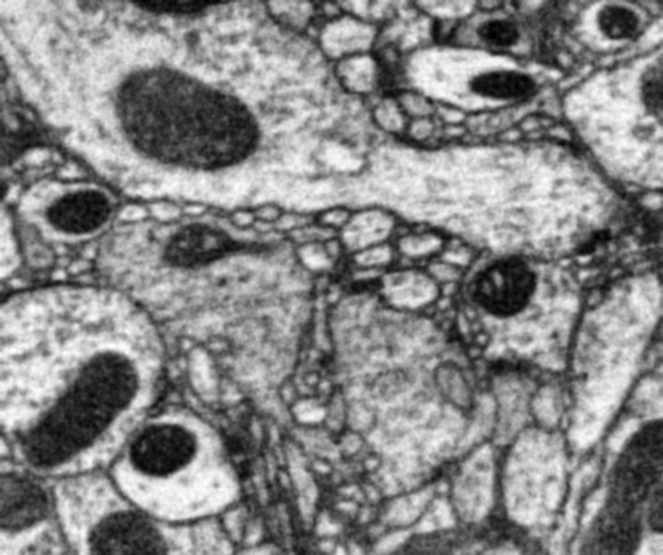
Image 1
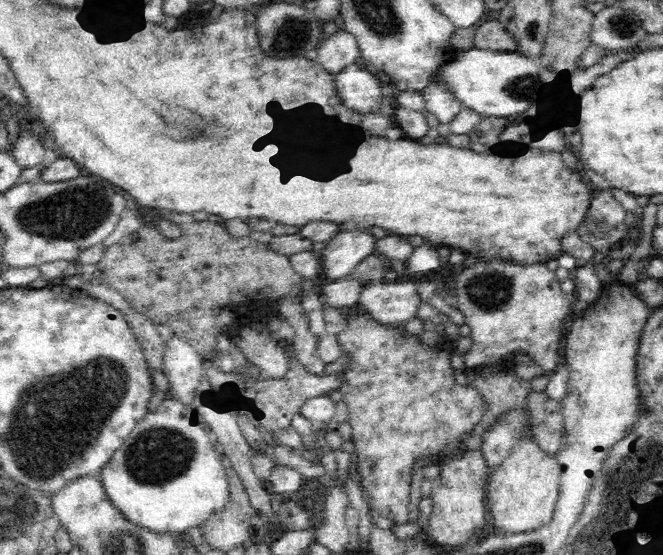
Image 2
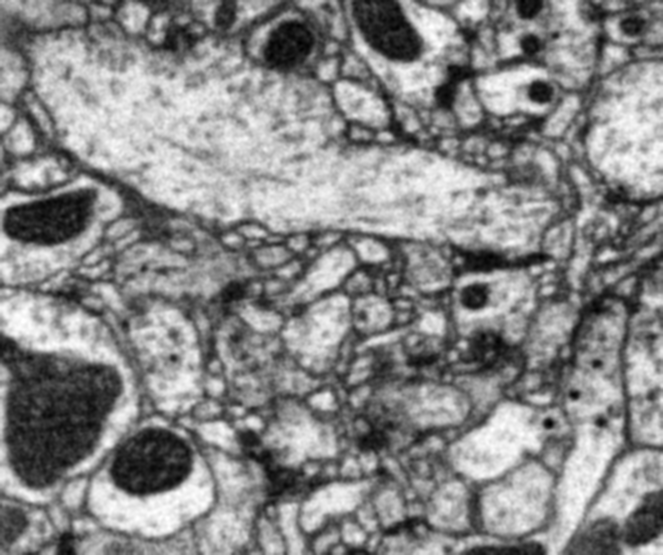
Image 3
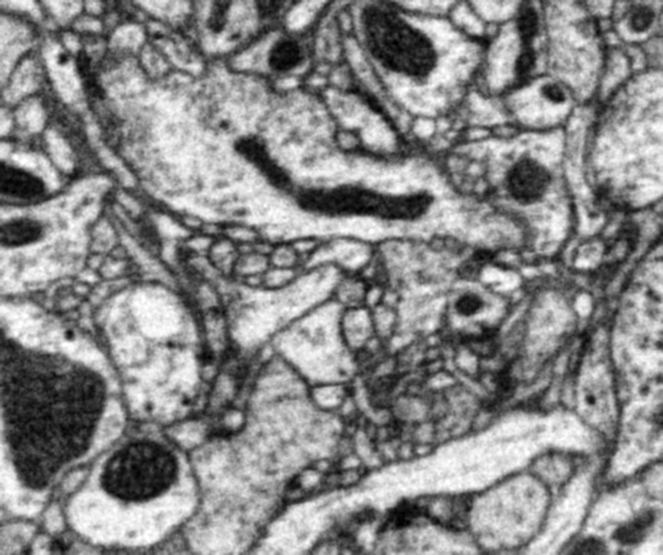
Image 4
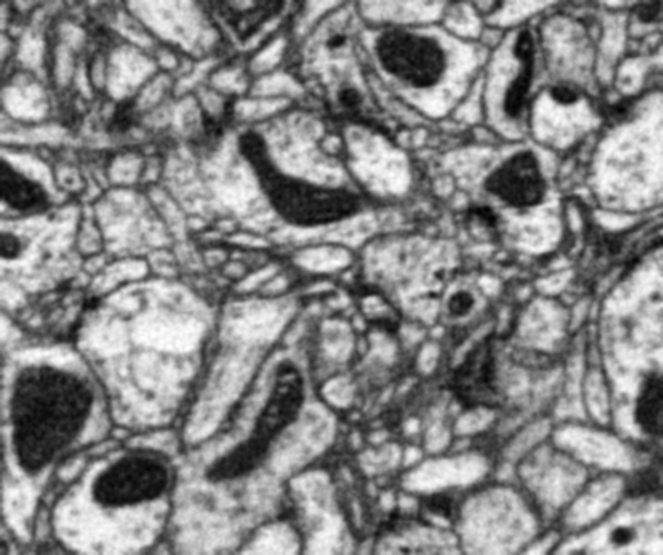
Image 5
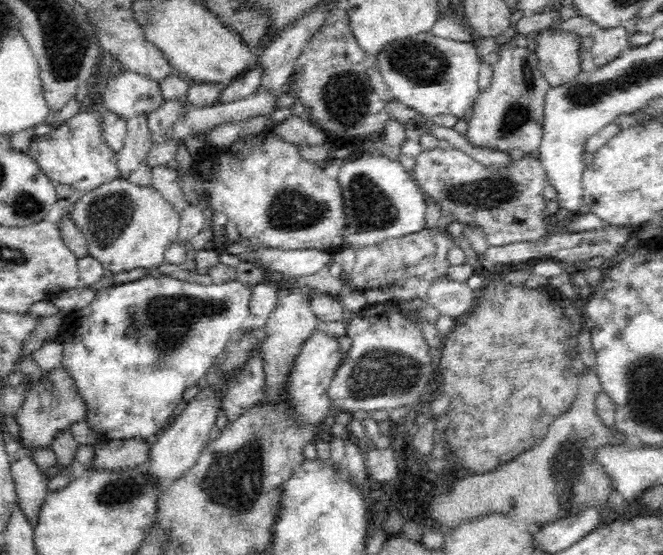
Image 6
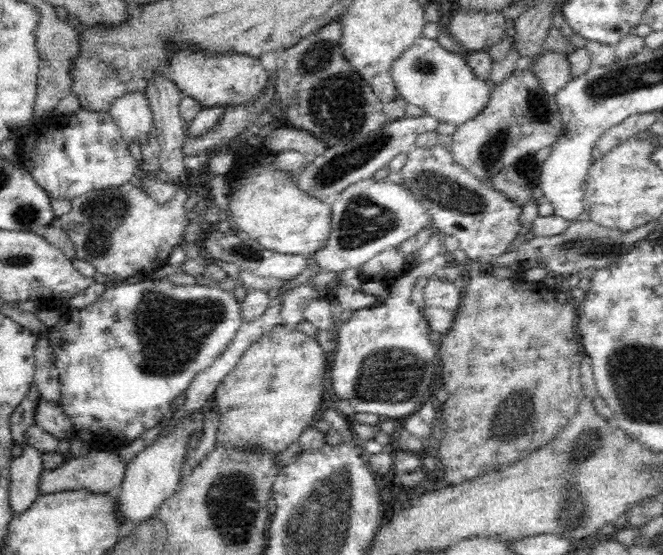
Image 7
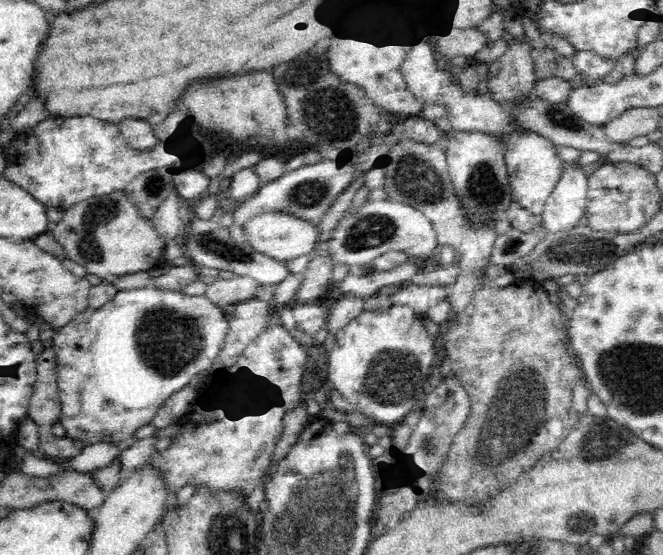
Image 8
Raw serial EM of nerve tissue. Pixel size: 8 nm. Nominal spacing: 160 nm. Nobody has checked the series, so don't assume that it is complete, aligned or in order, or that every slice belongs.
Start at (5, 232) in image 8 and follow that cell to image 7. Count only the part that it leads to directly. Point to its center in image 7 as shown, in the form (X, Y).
(1, 195)

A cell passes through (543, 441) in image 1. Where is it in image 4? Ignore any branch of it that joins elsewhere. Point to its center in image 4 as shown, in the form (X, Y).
(507, 516)

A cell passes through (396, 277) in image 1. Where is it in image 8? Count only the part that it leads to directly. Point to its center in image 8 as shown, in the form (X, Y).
(228, 438)

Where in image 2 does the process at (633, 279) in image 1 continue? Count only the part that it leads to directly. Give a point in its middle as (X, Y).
(602, 344)

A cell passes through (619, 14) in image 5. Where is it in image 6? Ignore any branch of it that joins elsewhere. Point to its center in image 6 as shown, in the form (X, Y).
(609, 43)

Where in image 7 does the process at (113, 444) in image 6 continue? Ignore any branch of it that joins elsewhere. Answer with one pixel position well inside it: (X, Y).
(102, 471)

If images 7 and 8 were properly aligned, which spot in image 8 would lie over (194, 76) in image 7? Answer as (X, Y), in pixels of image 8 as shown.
(194, 76)

